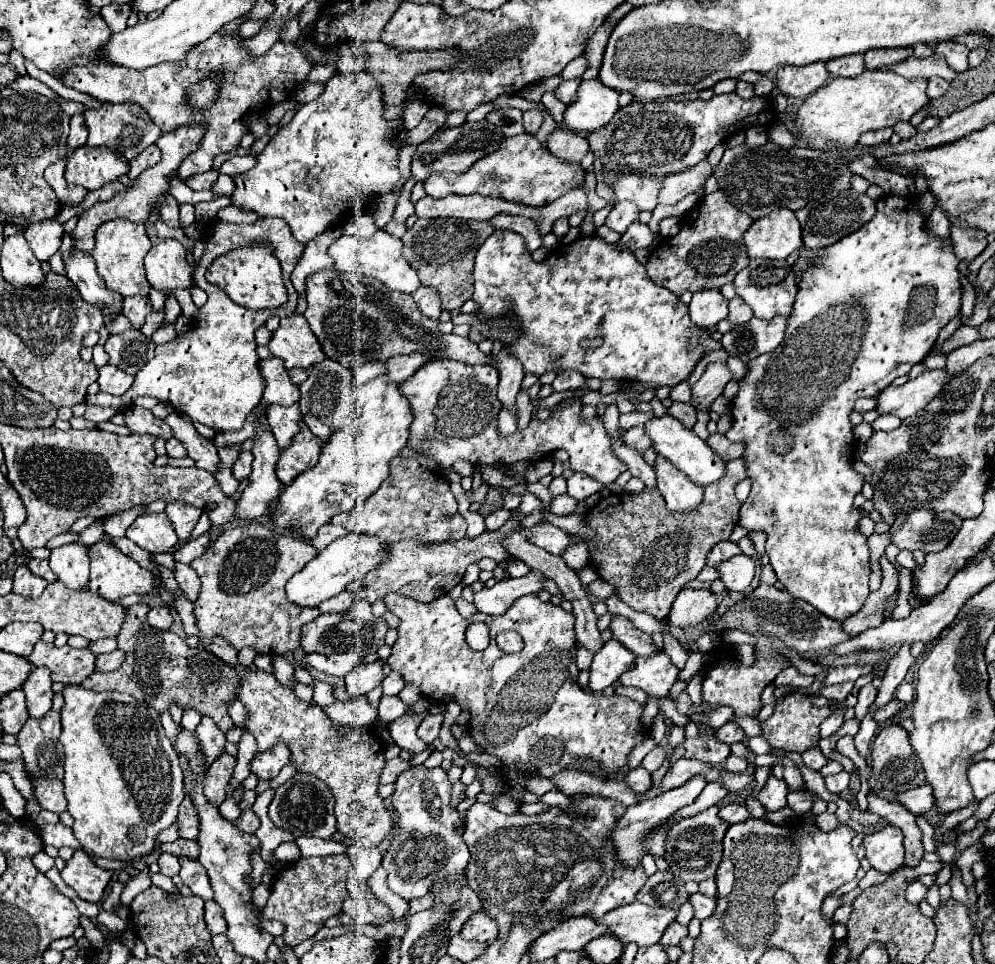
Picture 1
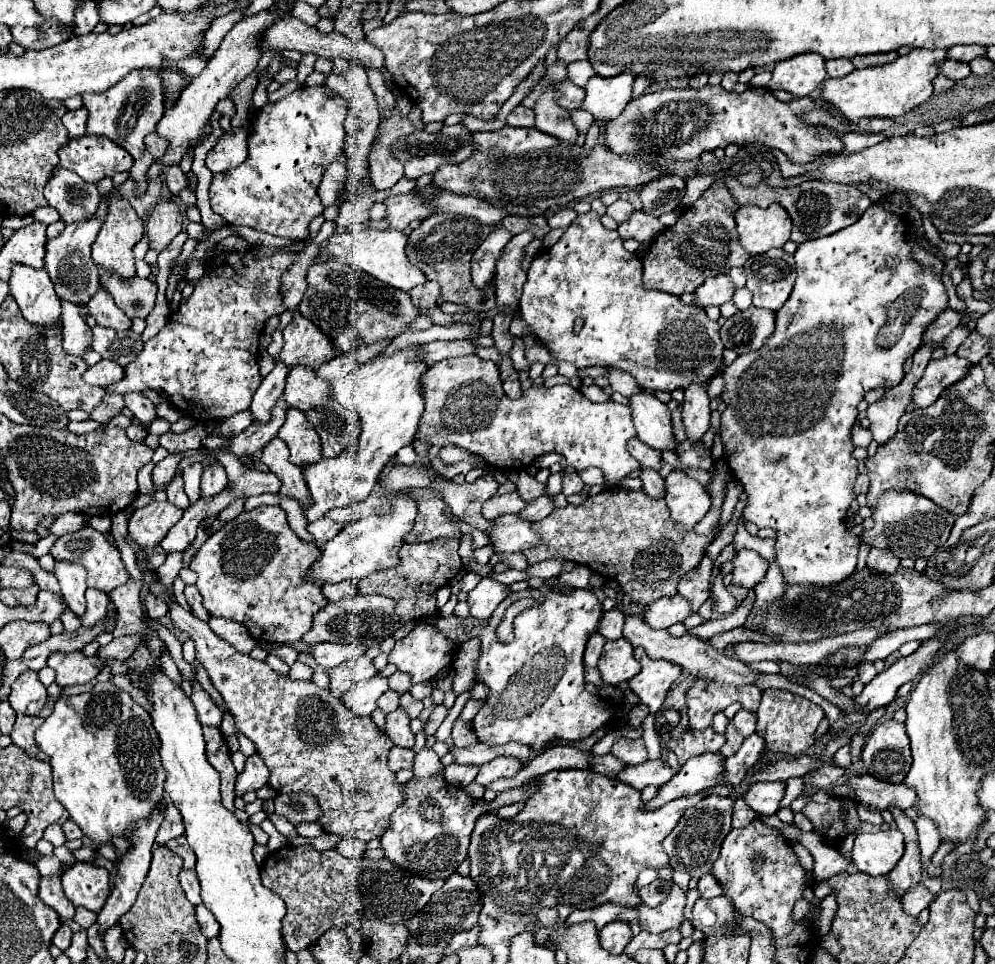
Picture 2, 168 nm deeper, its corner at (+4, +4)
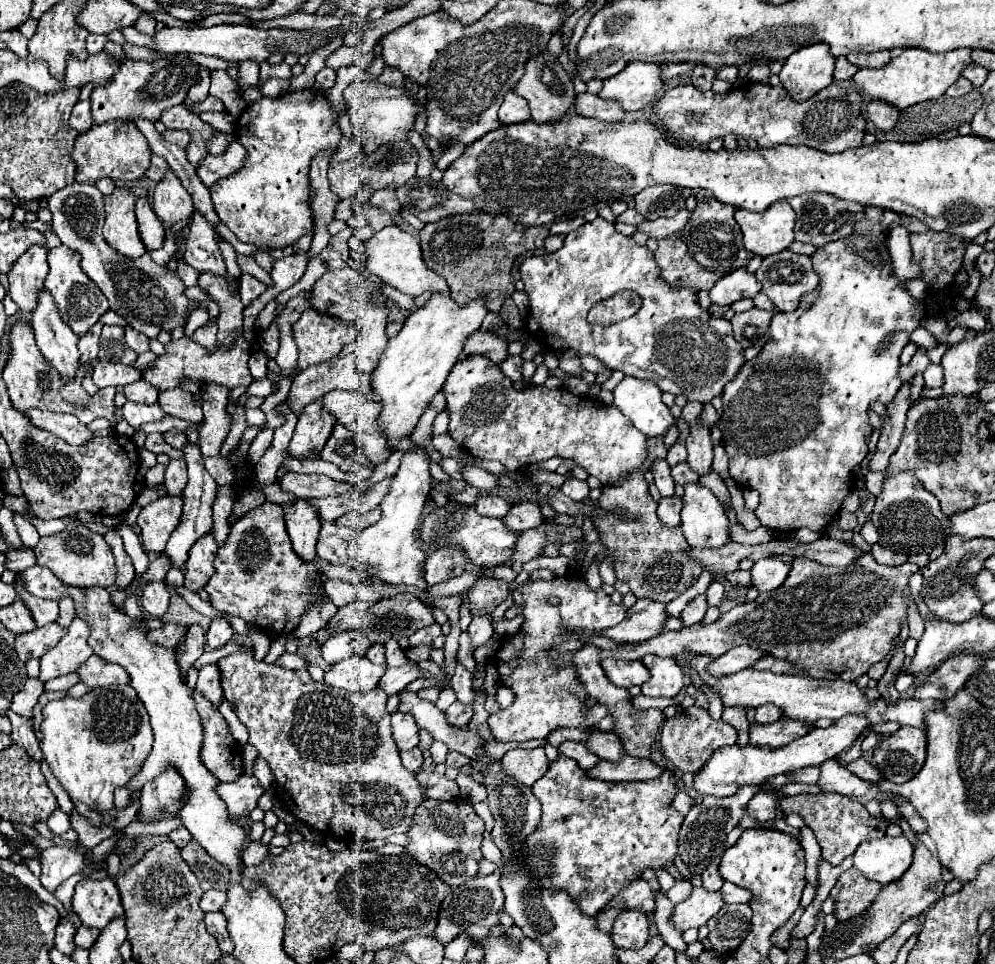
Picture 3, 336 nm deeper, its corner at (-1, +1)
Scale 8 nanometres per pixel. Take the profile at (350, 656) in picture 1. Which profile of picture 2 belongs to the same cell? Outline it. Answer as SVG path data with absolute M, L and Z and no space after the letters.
M319 643L313 647L313 657L315 663L321 665L323 669L331 671L343 661L351 657L359 657L365 653L365 647L351 647L351 645L339 645L339 643Z

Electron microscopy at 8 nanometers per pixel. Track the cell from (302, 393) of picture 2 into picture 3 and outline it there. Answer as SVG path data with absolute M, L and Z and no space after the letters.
M332 390L324 394L322 404L338 418L340 424L360 438L362 450L374 466L388 460L388 444L384 442L384 434L380 434L378 424L382 410L378 402L368 402L360 392Z

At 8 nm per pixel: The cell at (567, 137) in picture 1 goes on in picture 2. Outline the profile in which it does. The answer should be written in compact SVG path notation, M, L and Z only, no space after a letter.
M549 85L547 91L537 99L533 111L535 111L535 127L555 139L575 143L577 141L577 129L573 121L569 119L569 111L559 107L555 103L555 85Z

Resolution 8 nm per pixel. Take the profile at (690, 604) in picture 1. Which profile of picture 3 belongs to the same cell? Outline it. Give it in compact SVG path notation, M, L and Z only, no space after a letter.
M638 600L630 610L628 616L618 624L612 626L600 636L606 636L614 642L642 642L662 632L662 624L668 618L664 612L666 604L652 602L652 600Z

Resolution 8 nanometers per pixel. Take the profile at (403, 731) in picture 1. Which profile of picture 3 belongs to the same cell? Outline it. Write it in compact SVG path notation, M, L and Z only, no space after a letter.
M394 712L392 714L392 730L394 730L394 740L398 744L398 750L410 750L418 746L418 726L416 720L410 714L404 712Z

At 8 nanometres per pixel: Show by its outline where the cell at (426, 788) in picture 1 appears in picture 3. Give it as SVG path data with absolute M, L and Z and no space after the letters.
M426 798L426 802L416 808L406 850L420 864L434 870L448 886L460 886L478 874L478 862L482 860L482 834L484 822L466 800L442 802Z

